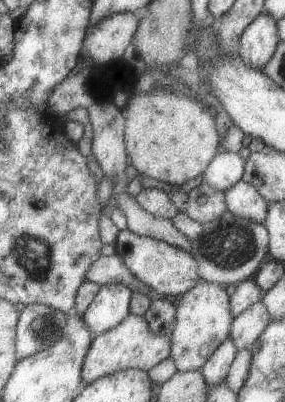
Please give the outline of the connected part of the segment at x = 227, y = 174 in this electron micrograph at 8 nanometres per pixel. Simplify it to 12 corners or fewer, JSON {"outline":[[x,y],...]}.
{"outline":[[218,150],[202,183],[224,192],[241,180],[245,160]]}

